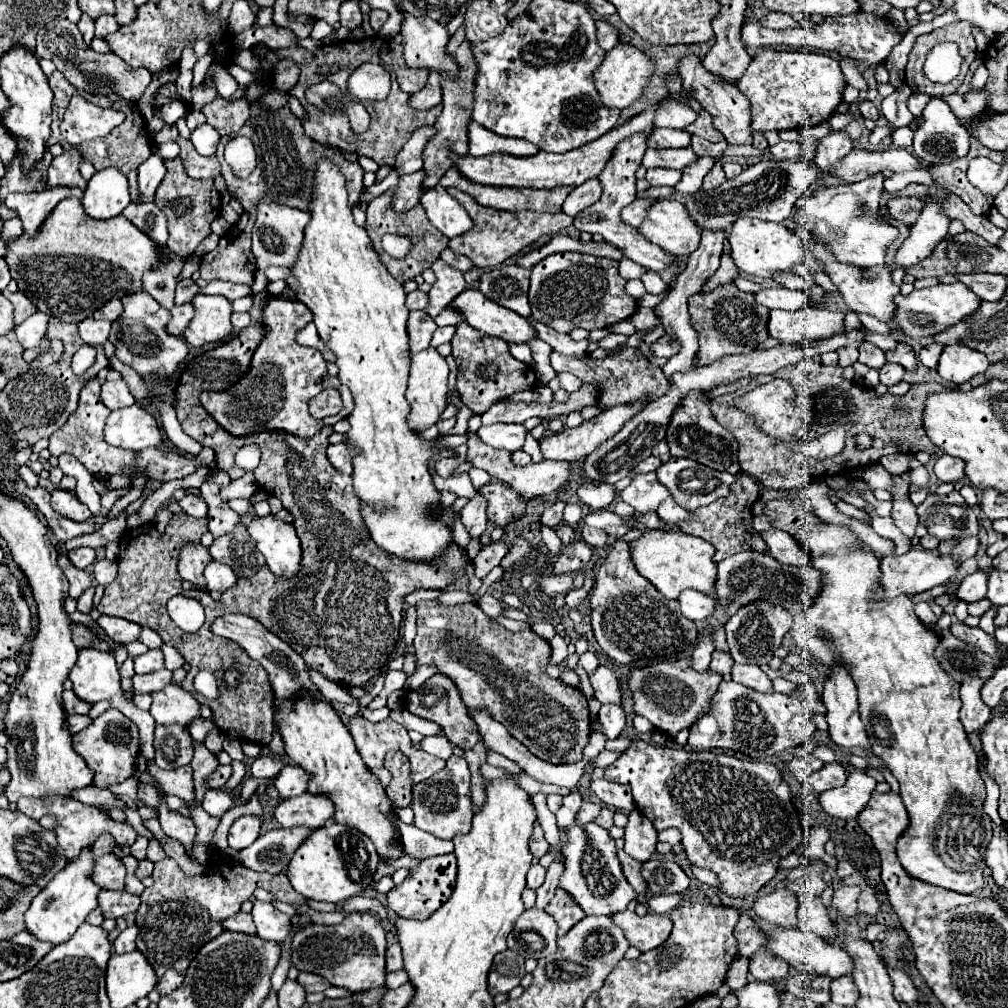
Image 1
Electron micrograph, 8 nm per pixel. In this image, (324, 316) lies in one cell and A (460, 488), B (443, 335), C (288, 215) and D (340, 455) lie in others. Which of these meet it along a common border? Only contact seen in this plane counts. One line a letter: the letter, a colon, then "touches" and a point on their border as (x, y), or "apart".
A: touches (433, 482)
B: apart
C: touches (303, 238)
D: touches (351, 464)

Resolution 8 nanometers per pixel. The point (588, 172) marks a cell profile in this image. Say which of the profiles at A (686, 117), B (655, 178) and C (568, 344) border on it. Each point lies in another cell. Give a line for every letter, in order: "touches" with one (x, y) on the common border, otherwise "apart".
A: touches (656, 116)
B: apart
C: apart

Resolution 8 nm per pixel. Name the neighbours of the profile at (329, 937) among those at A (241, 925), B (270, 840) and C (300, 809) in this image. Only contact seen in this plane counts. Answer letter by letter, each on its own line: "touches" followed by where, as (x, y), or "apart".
A: apart
B: apart
C: apart

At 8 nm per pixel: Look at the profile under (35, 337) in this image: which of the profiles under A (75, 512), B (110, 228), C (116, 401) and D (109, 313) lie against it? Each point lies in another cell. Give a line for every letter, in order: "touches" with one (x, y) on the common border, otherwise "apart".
A: apart
B: touches (44, 313)
C: apart
D: apart

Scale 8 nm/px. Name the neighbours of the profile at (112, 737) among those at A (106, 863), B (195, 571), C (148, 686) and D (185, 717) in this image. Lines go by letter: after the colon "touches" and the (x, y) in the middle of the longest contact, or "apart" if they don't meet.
A: apart
B: apart
C: apart
D: apart

